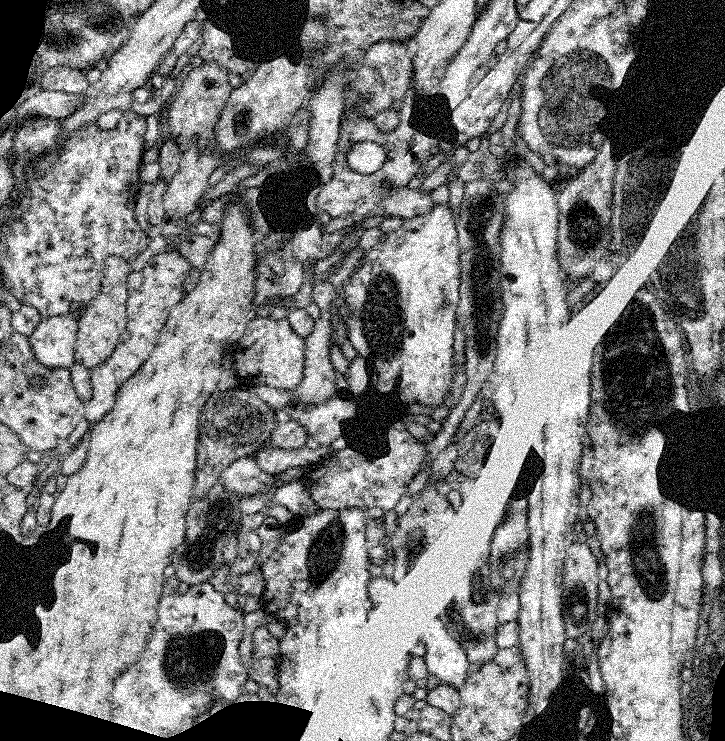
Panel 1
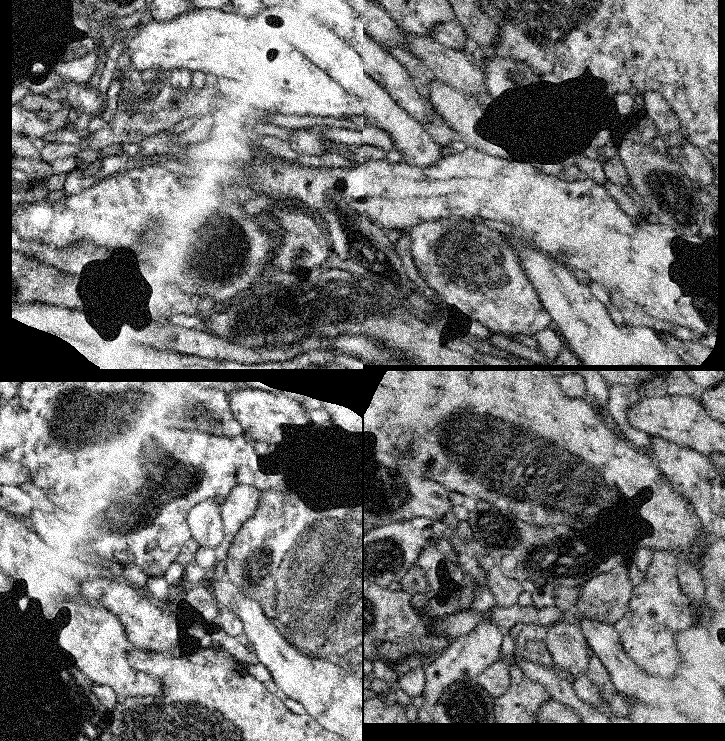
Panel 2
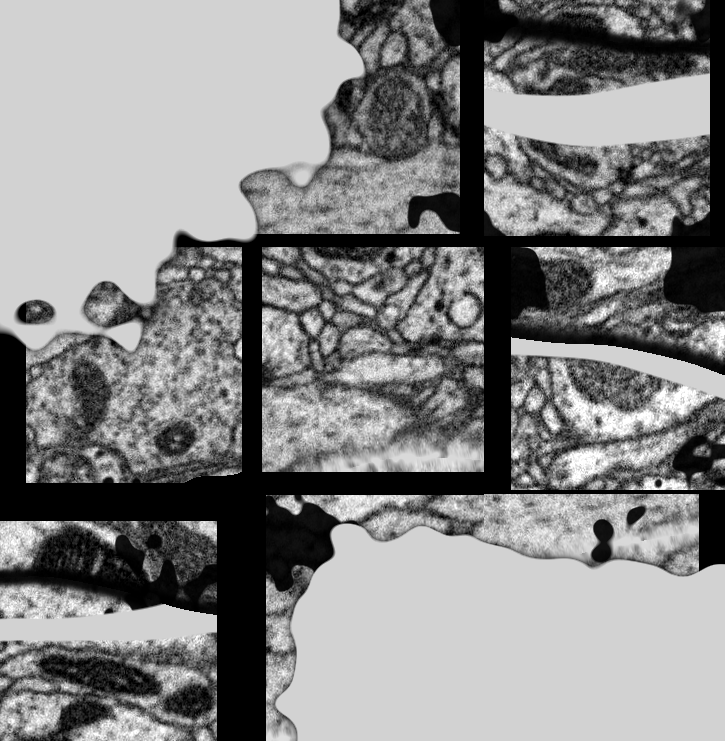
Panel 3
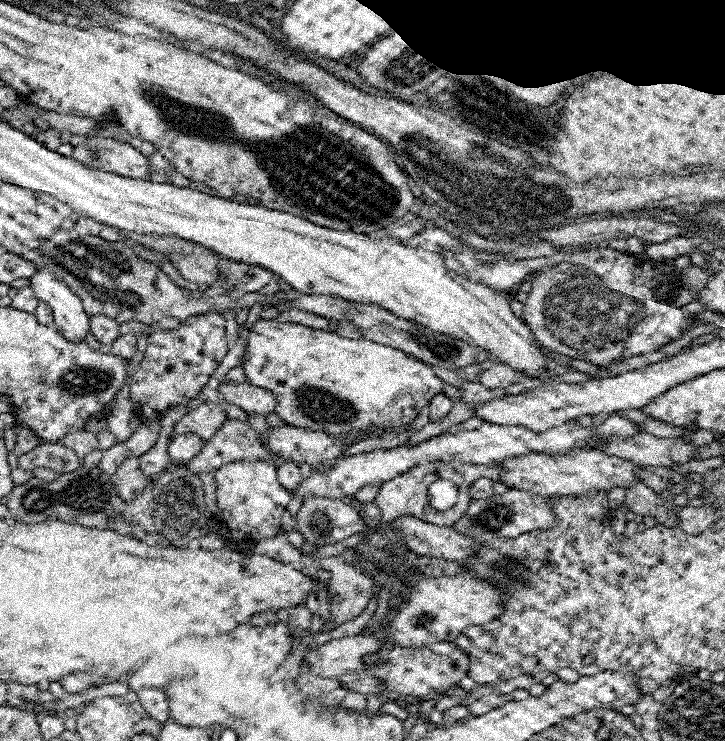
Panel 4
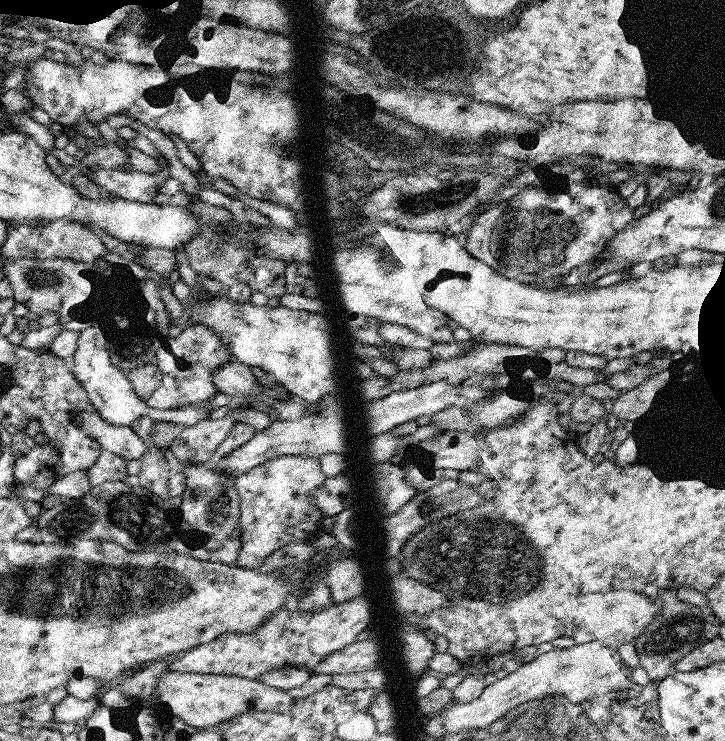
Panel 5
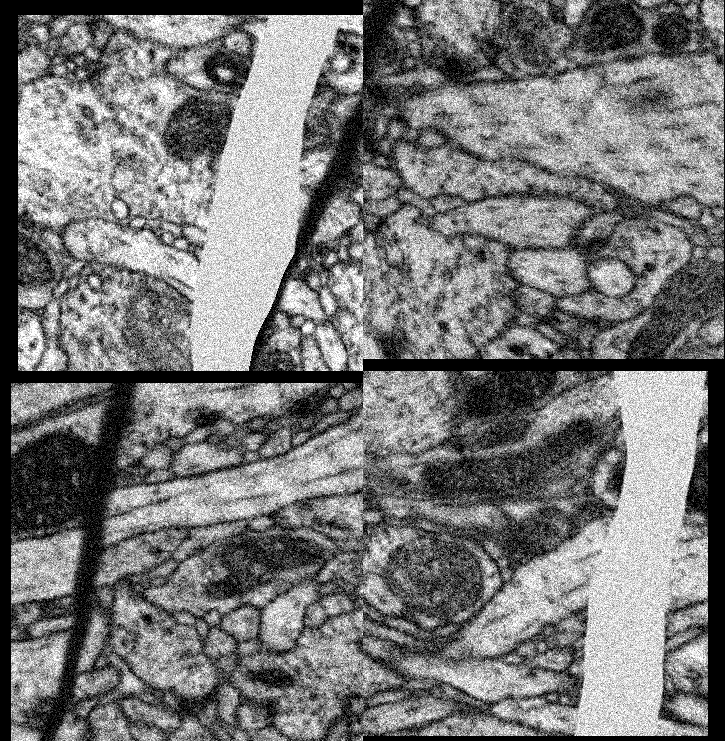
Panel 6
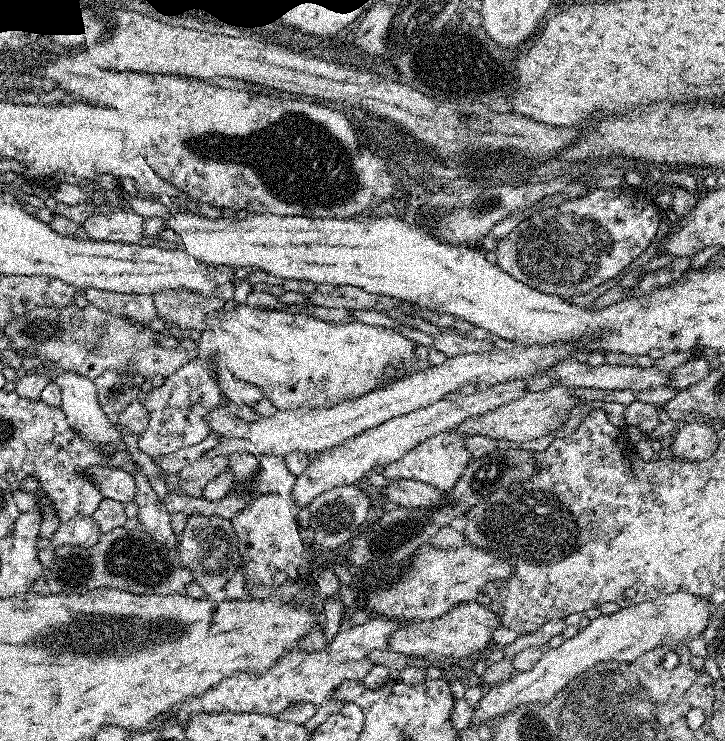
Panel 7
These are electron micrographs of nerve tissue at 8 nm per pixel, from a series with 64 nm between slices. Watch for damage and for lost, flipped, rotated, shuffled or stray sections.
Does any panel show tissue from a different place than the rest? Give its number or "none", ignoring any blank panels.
none

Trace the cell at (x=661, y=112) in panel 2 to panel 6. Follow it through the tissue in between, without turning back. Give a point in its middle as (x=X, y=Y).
(x=30, y=64)

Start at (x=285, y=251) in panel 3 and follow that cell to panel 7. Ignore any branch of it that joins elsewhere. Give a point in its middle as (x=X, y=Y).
(x=222, y=421)

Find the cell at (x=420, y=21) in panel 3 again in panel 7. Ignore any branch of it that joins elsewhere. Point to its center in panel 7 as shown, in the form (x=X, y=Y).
(x=193, y=481)

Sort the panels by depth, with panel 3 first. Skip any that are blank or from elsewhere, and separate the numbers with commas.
3, 1, 4, 6, 7, 5, 2

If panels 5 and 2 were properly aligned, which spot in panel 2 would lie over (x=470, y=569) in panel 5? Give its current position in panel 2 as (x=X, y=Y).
(x=181, y=734)

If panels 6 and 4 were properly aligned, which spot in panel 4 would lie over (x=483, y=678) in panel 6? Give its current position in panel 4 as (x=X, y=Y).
(x=542, y=407)

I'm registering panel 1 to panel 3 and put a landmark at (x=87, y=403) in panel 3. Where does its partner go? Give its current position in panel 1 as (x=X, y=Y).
(x=76, y=7)

